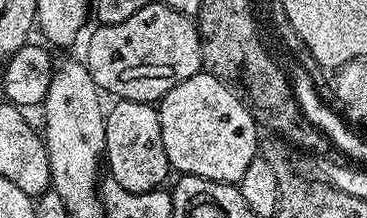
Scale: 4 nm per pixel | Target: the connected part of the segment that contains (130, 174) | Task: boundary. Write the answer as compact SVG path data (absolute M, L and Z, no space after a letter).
M117 99L111 109L107 109L104 118L106 142L103 155L106 157L106 168L116 179L118 186L128 192L155 192L170 173L166 158L166 146L162 146L160 113L151 103L142 100Z

